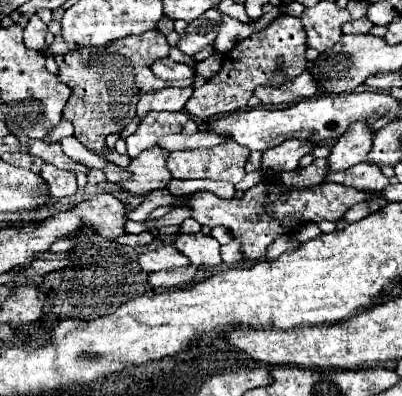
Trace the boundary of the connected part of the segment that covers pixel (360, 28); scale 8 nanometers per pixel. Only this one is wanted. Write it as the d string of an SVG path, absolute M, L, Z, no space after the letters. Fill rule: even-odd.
M364 16L364 18L350 20L350 22L342 24L342 34L368 34L368 30L370 30L372 26L374 26L374 24Z

